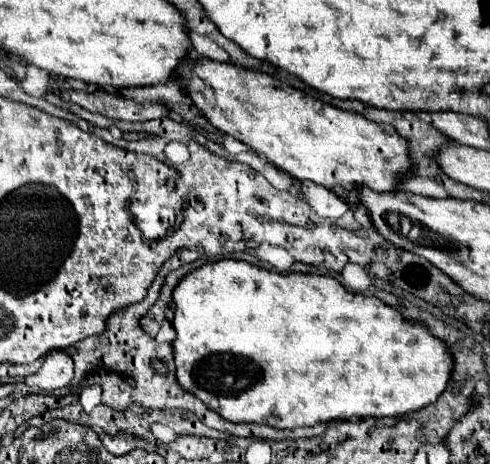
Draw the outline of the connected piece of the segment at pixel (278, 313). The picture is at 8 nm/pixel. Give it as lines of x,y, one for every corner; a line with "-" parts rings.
223,259
217,263
207,263
187,277
181,279
181,285
173,291
175,299
175,317
173,327
177,331
177,339
173,341
175,365
177,365
177,381
185,391
195,393
207,407
217,411
227,421
235,423
259,423
277,429
295,429
295,427
313,427
317,423
339,421
339,419
361,419
361,417
401,417
405,413
419,411
437,401
437,397
447,389
447,383
453,373
453,355
449,345
431,335
431,331
423,323
413,323
405,319
395,307
385,305
377,297
365,297
359,293
349,293
335,277
331,275
303,275
303,273
287,273
279,275
275,271
255,267
247,261
239,259

